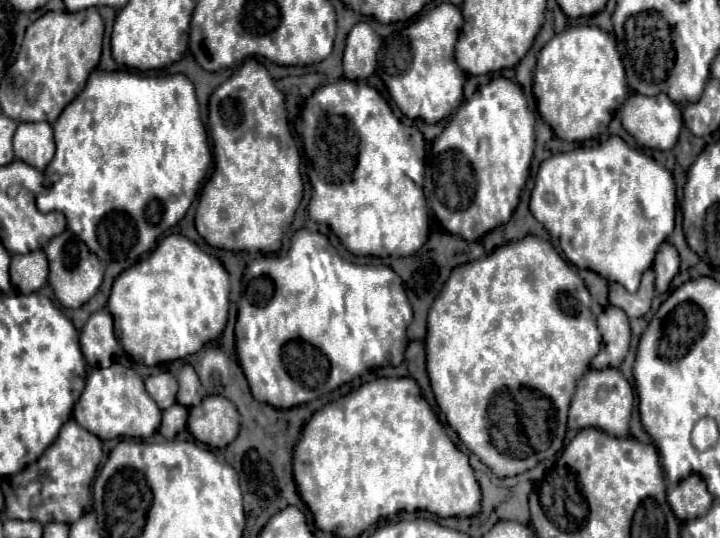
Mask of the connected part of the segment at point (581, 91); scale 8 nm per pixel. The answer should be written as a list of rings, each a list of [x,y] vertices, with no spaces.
[[[574,25],[556,33],[540,51],[534,71],[538,113],[566,141],[586,141],[606,131],[626,99],[626,74],[615,38],[596,25]]]

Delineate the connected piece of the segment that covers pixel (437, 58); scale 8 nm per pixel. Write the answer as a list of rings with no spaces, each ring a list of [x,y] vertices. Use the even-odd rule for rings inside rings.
[[[442,3],[410,23],[398,35],[398,41],[390,41],[394,45],[382,45],[378,53],[378,75],[406,117],[438,123],[452,115],[452,111],[462,103],[462,85],[466,81],[466,73],[456,65],[454,55],[460,25],[464,25],[460,9],[452,3]]]

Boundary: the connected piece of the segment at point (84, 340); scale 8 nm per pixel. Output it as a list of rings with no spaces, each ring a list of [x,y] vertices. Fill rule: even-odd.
[[[106,309],[90,315],[80,331],[80,345],[88,366],[111,366],[112,357],[118,351],[118,341],[112,329],[112,315]]]

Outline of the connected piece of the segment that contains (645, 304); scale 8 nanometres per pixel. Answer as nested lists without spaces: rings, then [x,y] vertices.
[[[648,269],[644,273],[640,289],[636,293],[628,293],[622,285],[610,283],[610,305],[624,309],[624,313],[630,319],[646,315],[646,311],[650,309],[652,297],[654,297],[654,273],[652,273],[652,269]]]

